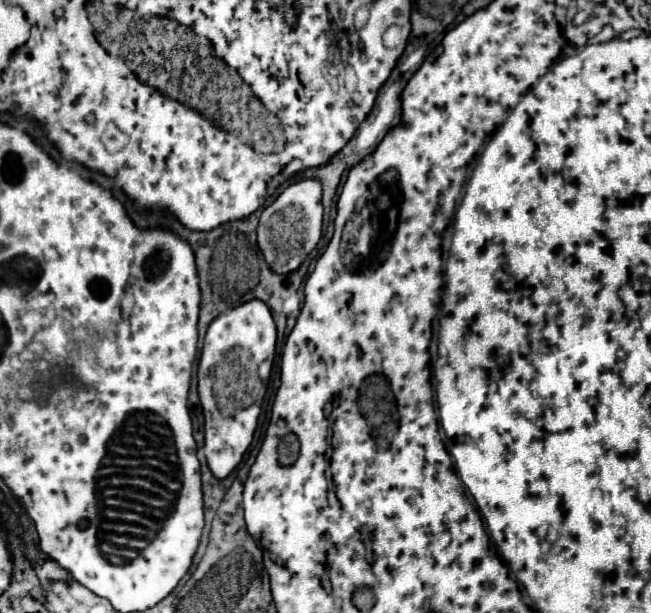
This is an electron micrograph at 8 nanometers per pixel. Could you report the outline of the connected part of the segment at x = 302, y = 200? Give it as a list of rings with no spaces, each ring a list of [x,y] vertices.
[[[304,178],[290,184],[264,208],[258,224],[258,246],[272,270],[286,274],[302,264],[322,236],[322,212],[322,182],[318,178]]]

